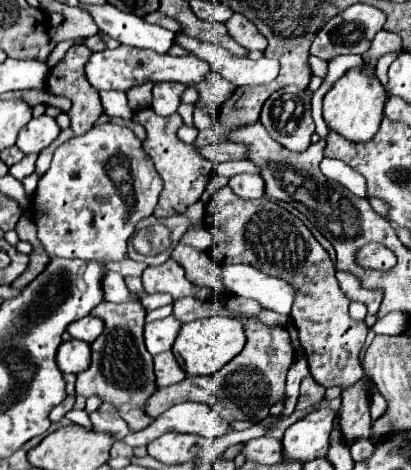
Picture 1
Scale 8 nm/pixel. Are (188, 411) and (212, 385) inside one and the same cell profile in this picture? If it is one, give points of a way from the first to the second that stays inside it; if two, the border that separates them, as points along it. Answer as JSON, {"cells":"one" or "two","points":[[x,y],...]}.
{"cells":"two","points":[[152,419],[158,418],[175,404],[198,402],[214,408],[224,421],[230,423]]}

